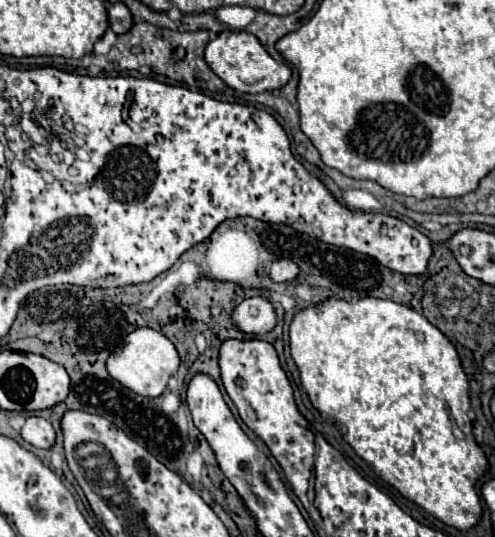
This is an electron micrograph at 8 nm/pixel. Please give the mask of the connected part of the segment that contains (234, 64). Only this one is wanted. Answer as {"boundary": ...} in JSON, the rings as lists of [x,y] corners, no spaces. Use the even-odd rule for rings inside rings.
{"boundary":[[[227,29],[219,33],[213,41],[205,47],[205,61],[207,65],[225,81],[225,85],[233,87],[241,93],[263,93],[281,89],[291,79],[291,69],[285,63],[275,61],[259,43],[253,33]]]}

